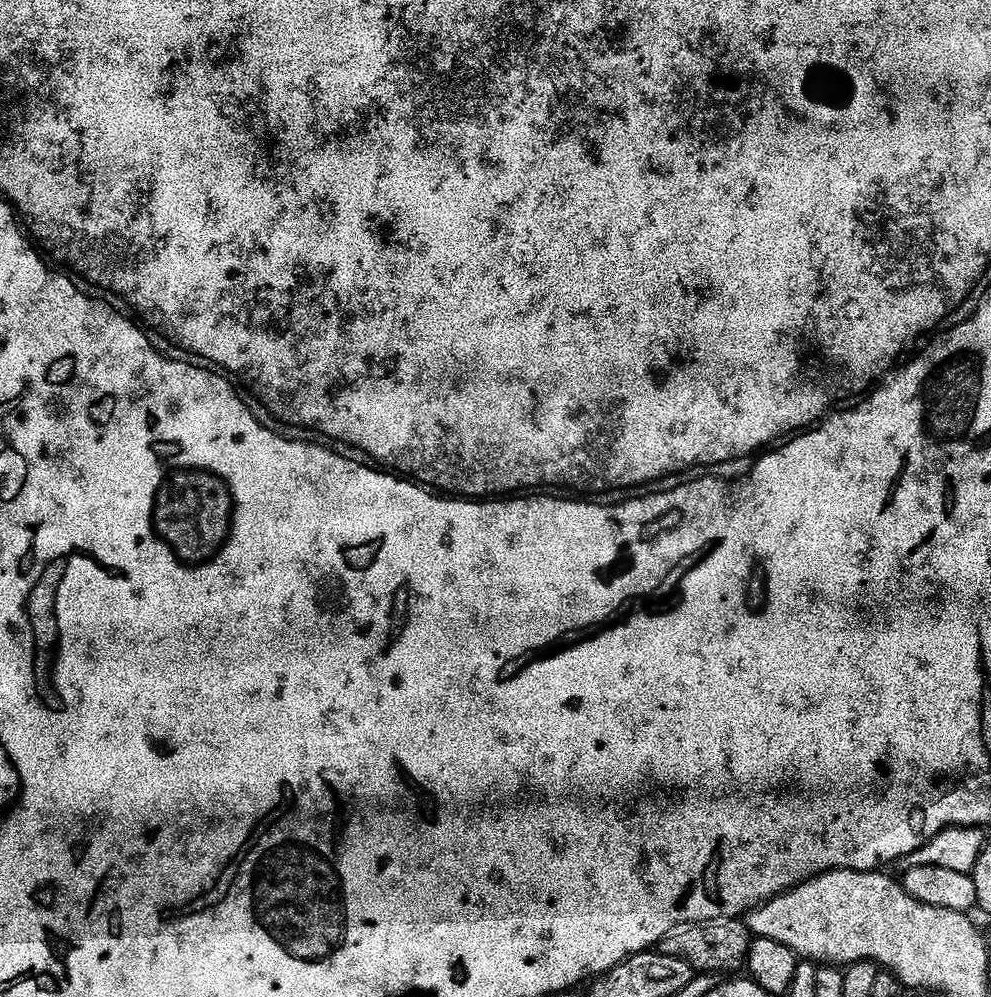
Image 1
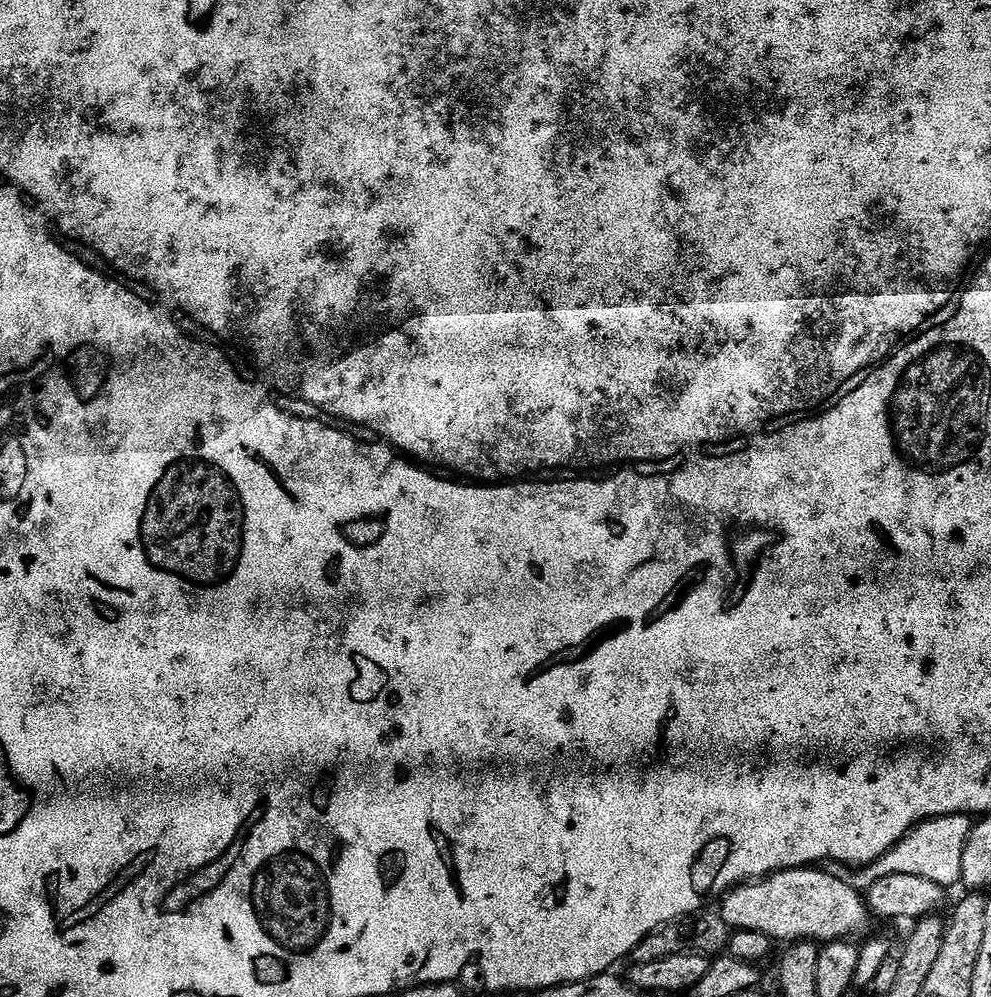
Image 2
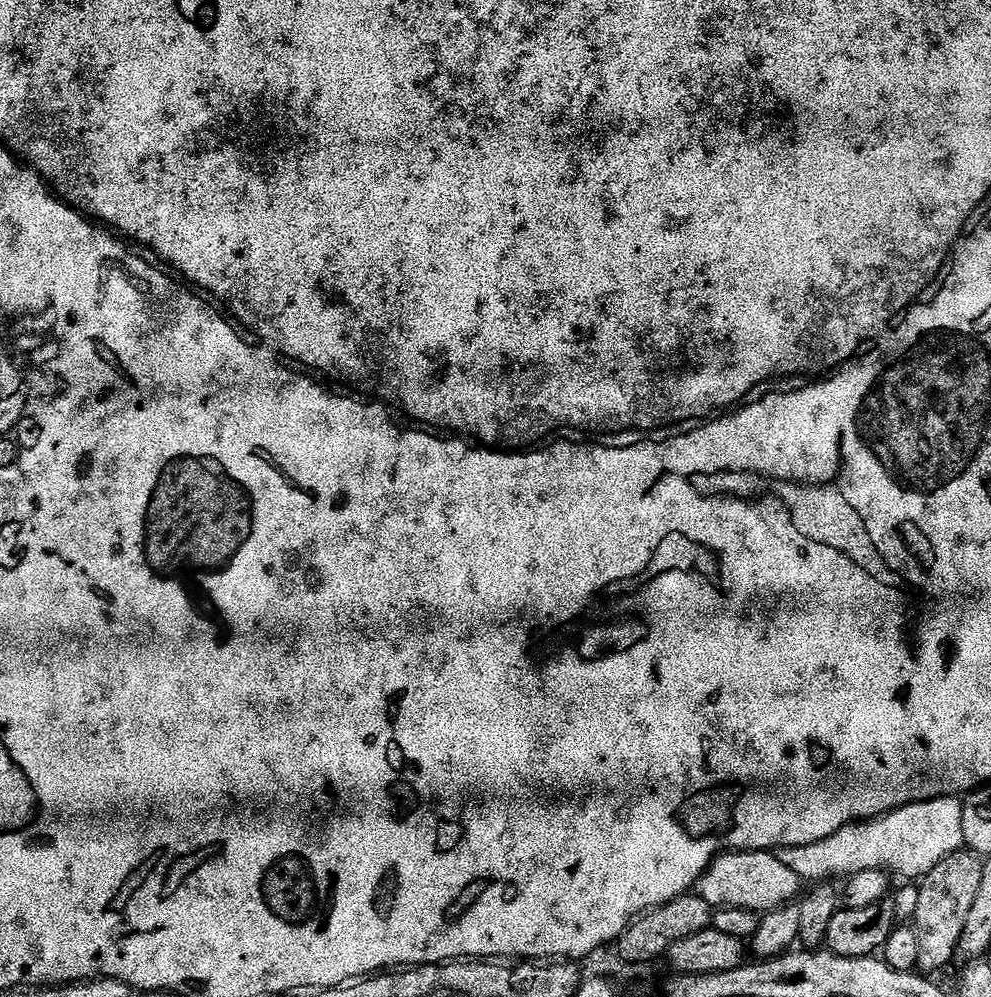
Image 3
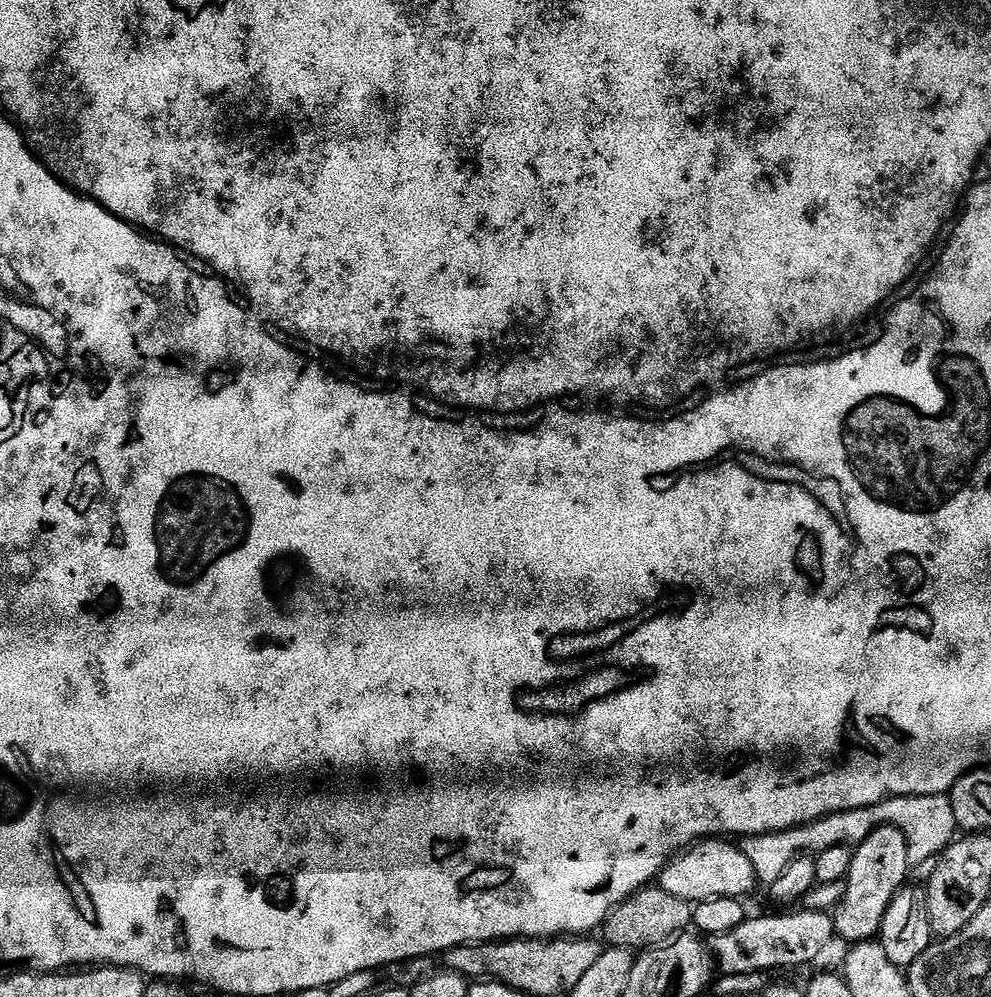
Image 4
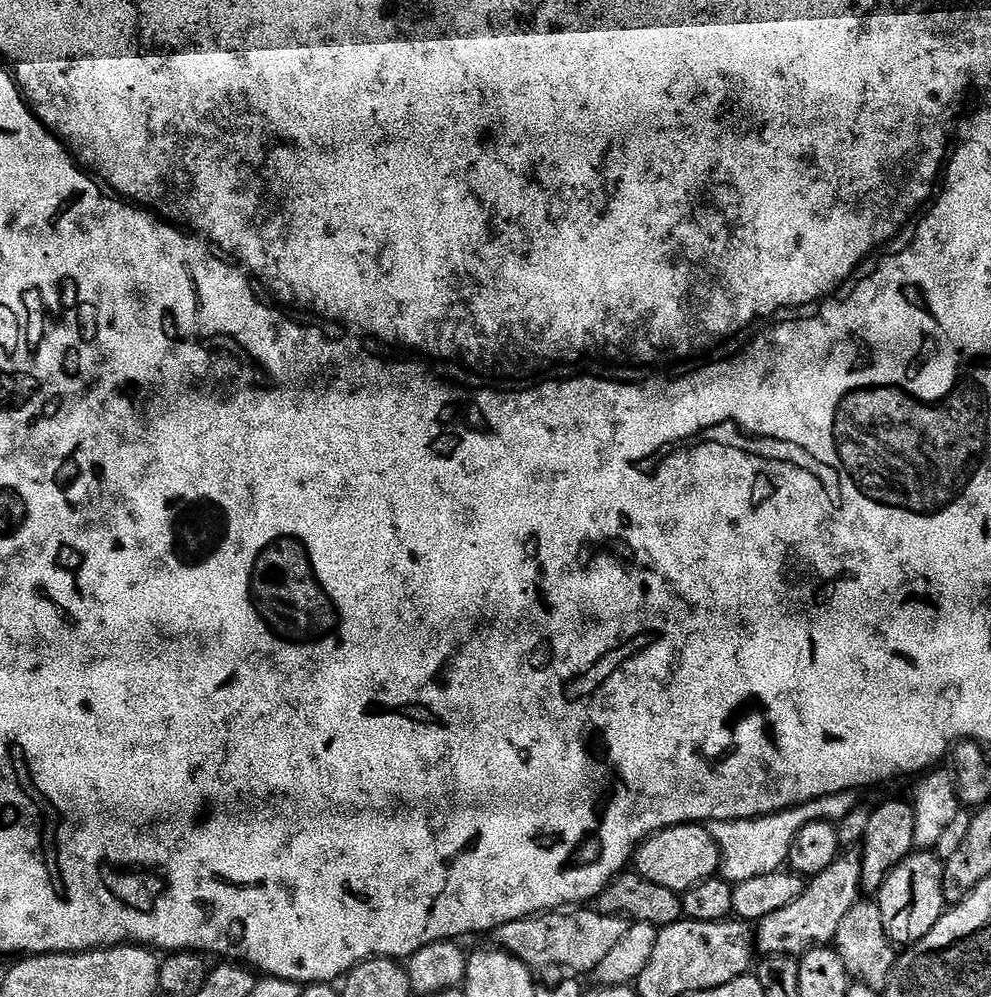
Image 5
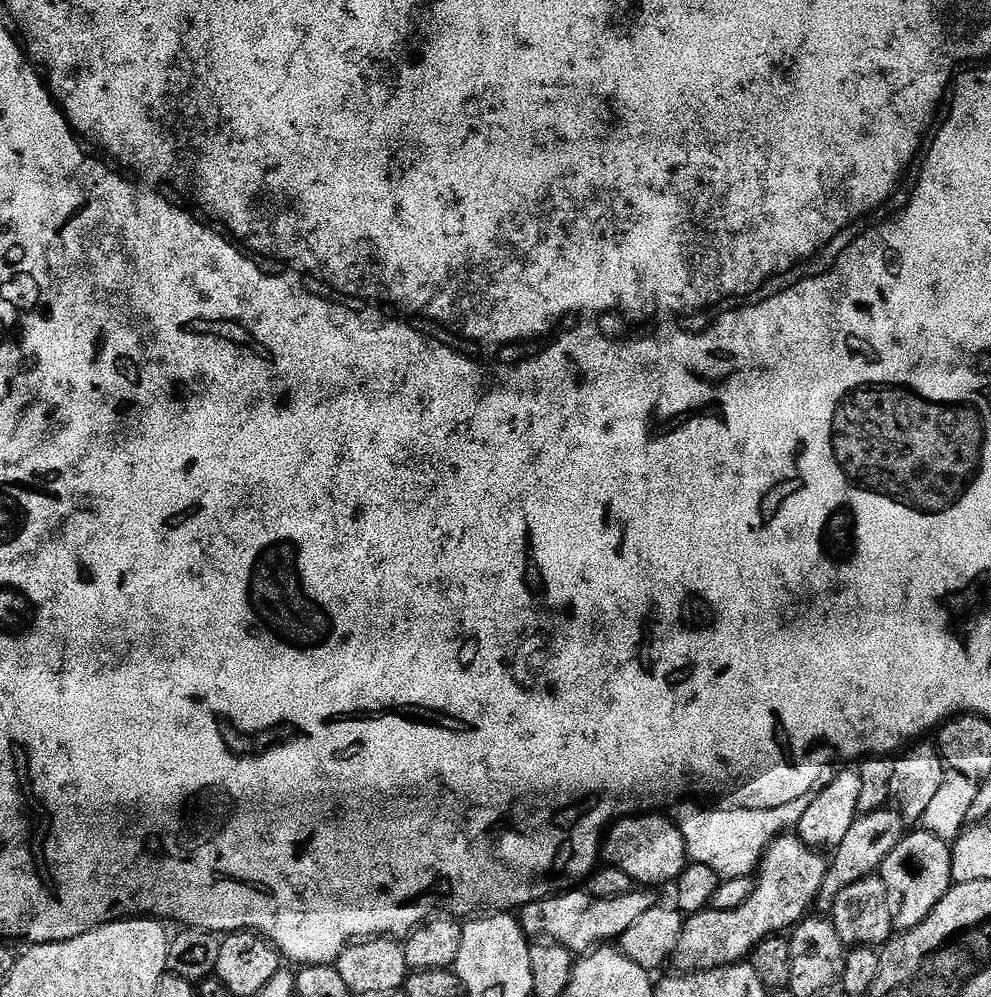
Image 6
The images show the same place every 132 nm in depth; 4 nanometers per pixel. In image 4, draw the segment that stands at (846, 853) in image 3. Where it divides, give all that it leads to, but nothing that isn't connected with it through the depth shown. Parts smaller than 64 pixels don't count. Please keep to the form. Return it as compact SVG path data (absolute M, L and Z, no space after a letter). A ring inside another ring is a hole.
M947 795L891 796L890 799L878 802L874 806L835 812L809 824L787 828L784 832L764 832L761 836L743 837L742 847L746 858L750 858L754 866L757 881L761 885L771 886L774 882L778 882L778 878L782 878L782 870L790 866L794 857L830 850L830 846L843 844L855 846L870 838L874 830L887 824L900 828L902 834L906 834L909 865L926 862L926 858L939 856L958 836L954 806Z

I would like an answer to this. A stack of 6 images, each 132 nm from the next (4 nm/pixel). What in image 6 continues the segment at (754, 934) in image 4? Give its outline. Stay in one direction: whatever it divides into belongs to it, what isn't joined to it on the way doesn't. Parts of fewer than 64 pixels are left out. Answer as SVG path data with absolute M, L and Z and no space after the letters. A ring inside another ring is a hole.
M895 810L871 812L865 816L857 815L854 826L850 826L850 831L846 834L842 846L838 846L831 853L828 873L822 882L822 890L818 897L819 907L824 907L824 910L831 909L838 894L846 890L846 886L854 886L854 882L862 878L877 875L882 862L886 862L886 858L894 850L894 846L898 846L905 832L906 825L900 819L899 812Z

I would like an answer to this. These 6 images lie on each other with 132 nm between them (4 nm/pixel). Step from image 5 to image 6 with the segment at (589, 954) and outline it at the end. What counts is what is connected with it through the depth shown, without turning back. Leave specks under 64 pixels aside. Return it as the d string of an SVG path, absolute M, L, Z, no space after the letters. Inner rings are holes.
M565 890L559 894L548 896L544 900L535 900L525 904L523 908L519 909L518 919L522 930L528 935L529 941L566 946L566 950L570 950L574 954L587 954L609 942L619 941L620 936L626 934L626 930L630 930L630 926L634 926L634 922L638 922L638 918L642 918L642 914L646 914L646 910L657 907L658 900L652 892L655 891L633 890L618 898L594 898L587 890Z

